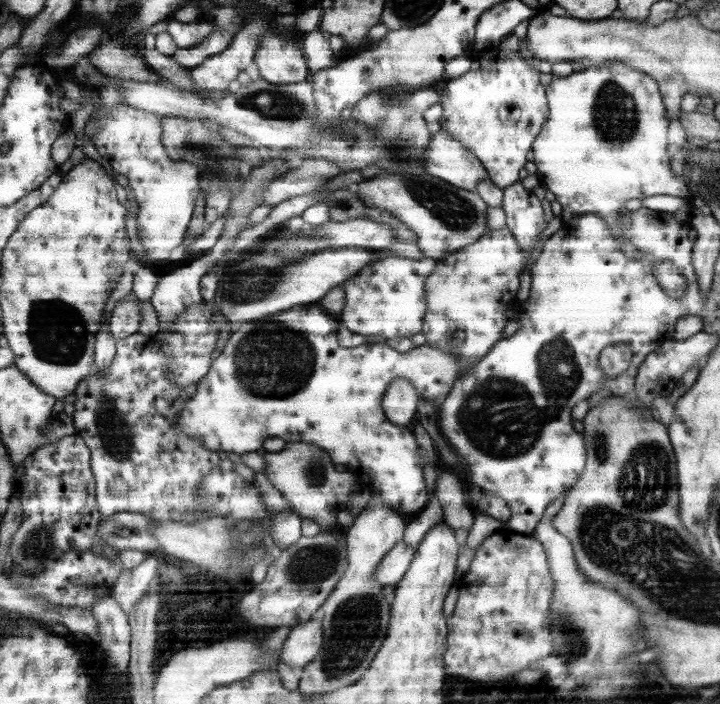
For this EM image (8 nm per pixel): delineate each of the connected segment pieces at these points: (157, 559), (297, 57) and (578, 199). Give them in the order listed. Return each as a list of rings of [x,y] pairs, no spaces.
[[[160,554],[147,556],[141,564],[138,564],[133,569],[121,569],[121,573],[116,579],[116,584],[113,586],[113,596],[119,602],[119,605],[127,612],[126,616],[130,616],[129,612],[137,603],[137,600],[146,592],[150,584],[156,581],[157,571],[160,570],[161,557]]]
[[[270,31],[260,40],[254,55],[253,71],[258,78],[276,86],[307,81],[310,75],[303,53],[294,47],[292,41],[274,36],[273,31]]]
[[[614,63],[610,67],[596,68],[583,72],[573,72],[562,78],[553,76],[548,84],[549,120],[541,128],[534,140],[534,164],[542,186],[562,204],[562,218],[572,220],[584,214],[596,214],[609,224],[609,228],[619,242],[619,248],[630,260],[642,258],[641,250],[623,237],[623,228],[619,225],[622,217],[618,210],[627,200],[665,194],[683,199],[690,196],[689,186],[670,170],[670,156],[666,156],[668,146],[669,112],[661,95],[660,85],[654,78],[628,64]]]

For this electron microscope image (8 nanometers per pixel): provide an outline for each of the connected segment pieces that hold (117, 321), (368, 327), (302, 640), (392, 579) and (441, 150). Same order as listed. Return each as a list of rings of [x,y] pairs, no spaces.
[[[121,299],[109,317],[109,327],[116,339],[123,339],[140,330],[141,308],[138,300]]]
[[[392,256],[376,259],[340,287],[345,290],[347,302],[342,311],[342,324],[350,332],[364,334],[370,339],[404,336],[412,338],[423,327],[427,309],[426,281],[436,268],[437,260],[424,257],[410,259]]]
[[[310,620],[292,628],[285,639],[281,658],[288,666],[306,666],[312,664],[322,648],[324,630],[320,622]]]
[[[400,540],[397,547],[373,570],[373,578],[384,587],[396,585],[404,578],[416,555],[416,549],[406,545],[406,540]]]
[[[434,127],[432,140],[430,140],[423,158],[425,158],[423,169],[426,173],[462,190],[475,191],[478,181],[488,177],[487,170],[481,160],[478,160],[478,157],[470,152],[466,146],[462,146],[458,140],[454,140],[444,127]]]

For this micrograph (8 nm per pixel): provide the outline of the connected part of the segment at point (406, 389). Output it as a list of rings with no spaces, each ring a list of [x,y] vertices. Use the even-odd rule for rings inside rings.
[[[393,378],[385,388],[382,397],[383,411],[394,424],[411,426],[417,417],[416,406],[420,400],[418,391],[410,379]]]

